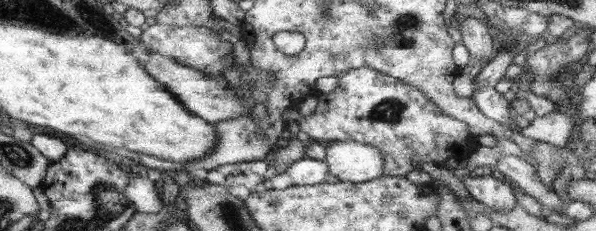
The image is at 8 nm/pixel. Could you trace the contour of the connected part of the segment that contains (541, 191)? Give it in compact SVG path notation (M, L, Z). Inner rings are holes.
M507 156L499 160L496 168L516 183L526 195L533 197L544 209L546 207L558 209L562 205L562 198L553 188L548 188L546 183L540 180L534 162L521 157Z

